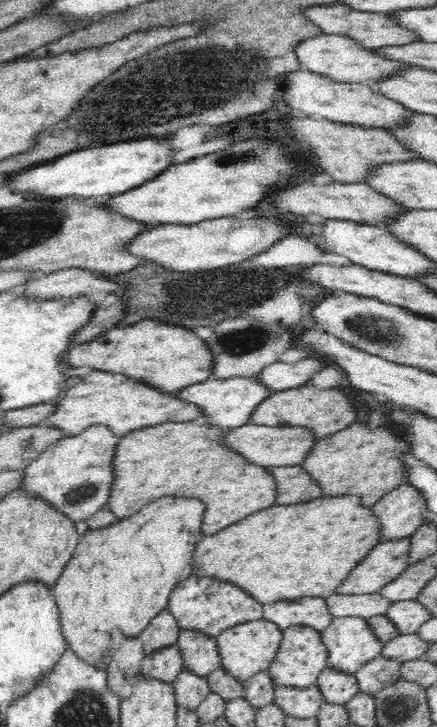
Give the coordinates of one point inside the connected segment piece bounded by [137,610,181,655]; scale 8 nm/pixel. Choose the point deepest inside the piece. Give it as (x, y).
(163, 631)

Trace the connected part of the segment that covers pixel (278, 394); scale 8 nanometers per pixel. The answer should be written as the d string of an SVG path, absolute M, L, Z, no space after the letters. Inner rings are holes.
M314 386L294 387L284 391L276 391L258 404L250 418L251 424L258 426L304 426L316 438L322 439L330 434L337 433L340 429L348 428L358 422L358 412L354 404L348 400L344 391L334 387L318 389Z

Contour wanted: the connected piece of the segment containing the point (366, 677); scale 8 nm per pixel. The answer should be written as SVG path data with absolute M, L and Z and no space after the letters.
M378 655L363 664L354 674L358 681L358 690L374 695L385 686L390 686L400 680L402 661Z

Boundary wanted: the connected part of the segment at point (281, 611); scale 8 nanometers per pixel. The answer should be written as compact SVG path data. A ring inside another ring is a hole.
M298 597L263 605L262 618L272 621L282 630L306 625L323 631L333 621L333 616L322 597Z

